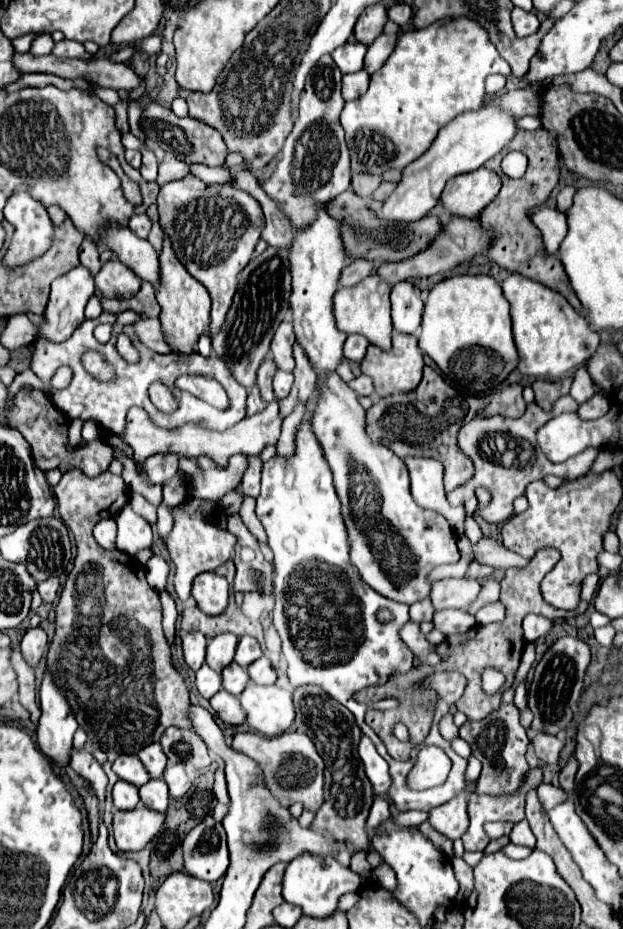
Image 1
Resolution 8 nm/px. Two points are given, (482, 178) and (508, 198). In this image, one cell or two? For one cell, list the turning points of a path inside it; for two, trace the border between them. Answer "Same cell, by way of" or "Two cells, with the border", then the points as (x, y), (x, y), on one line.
Two cells, with the border (479, 219), (482, 210), (494, 201), (494, 198), (500, 193), (503, 186), (498, 174), (493, 170), (488, 170), (484, 165)

